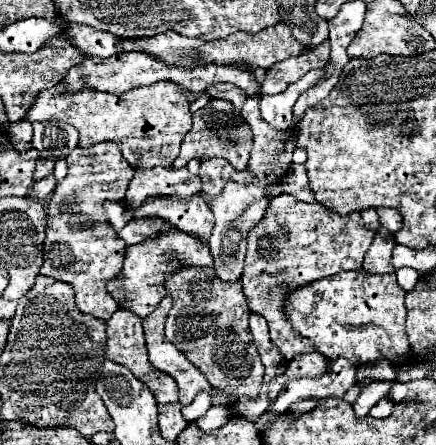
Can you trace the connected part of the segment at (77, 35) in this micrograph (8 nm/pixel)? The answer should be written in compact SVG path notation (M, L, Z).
M70 23L66 27L66 37L80 47L82 51L86 51L88 55L98 55L98 57L110 57L116 53L118 49L118 37L106 33L106 31L98 31L90 25L80 25L80 23Z

